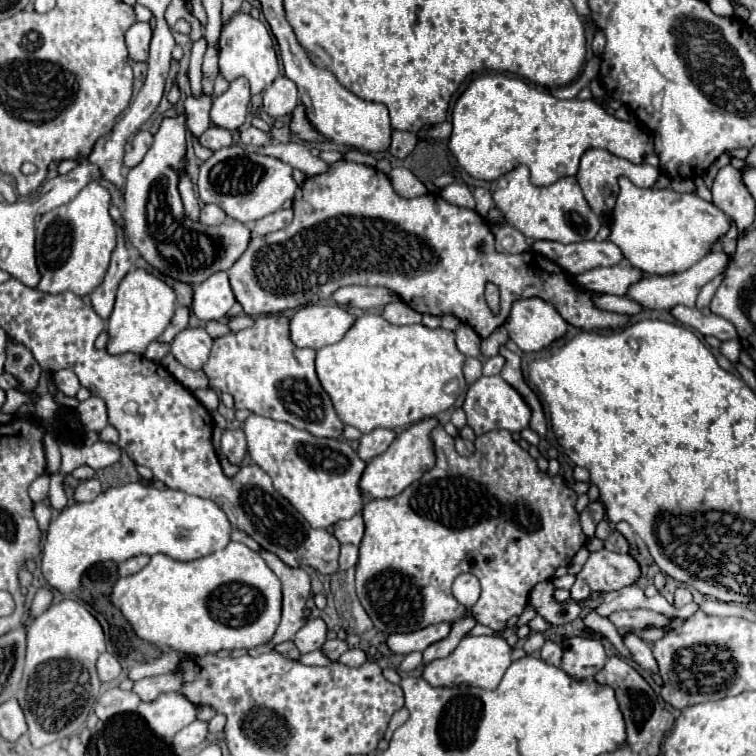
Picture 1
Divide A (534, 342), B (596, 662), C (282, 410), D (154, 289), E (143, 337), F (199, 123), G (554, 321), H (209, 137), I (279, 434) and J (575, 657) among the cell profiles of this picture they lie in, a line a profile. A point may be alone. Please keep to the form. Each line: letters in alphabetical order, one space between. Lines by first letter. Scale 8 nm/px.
A G
B J
C
D E
F
H
I

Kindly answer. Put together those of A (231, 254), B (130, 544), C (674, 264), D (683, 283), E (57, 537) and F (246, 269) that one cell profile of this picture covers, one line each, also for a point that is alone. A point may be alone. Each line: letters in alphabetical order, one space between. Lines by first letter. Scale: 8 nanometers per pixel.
A
B E
C
D
F

